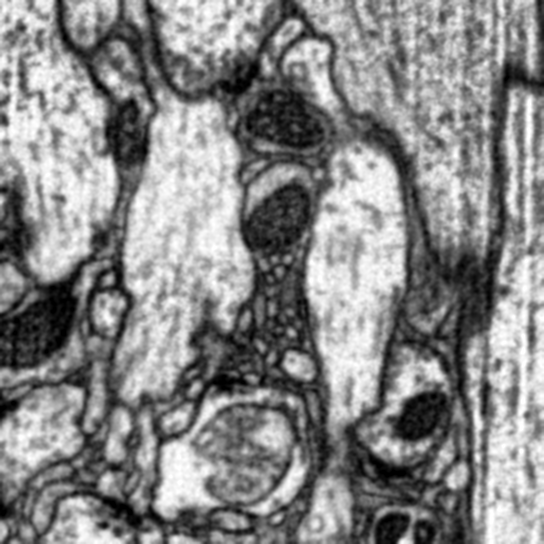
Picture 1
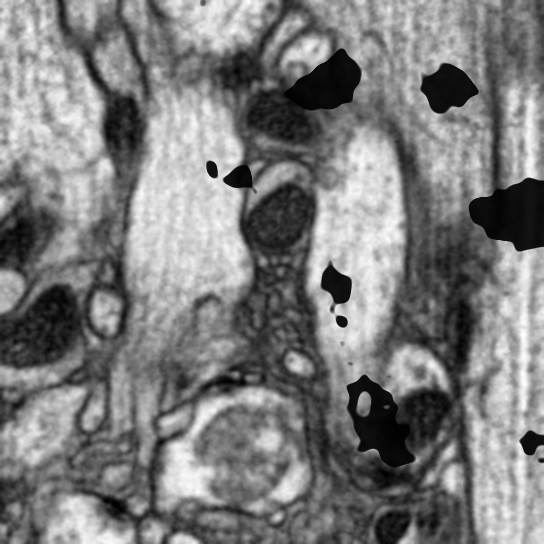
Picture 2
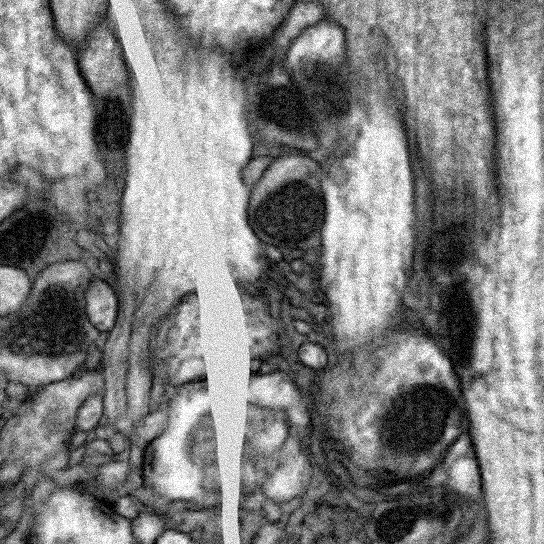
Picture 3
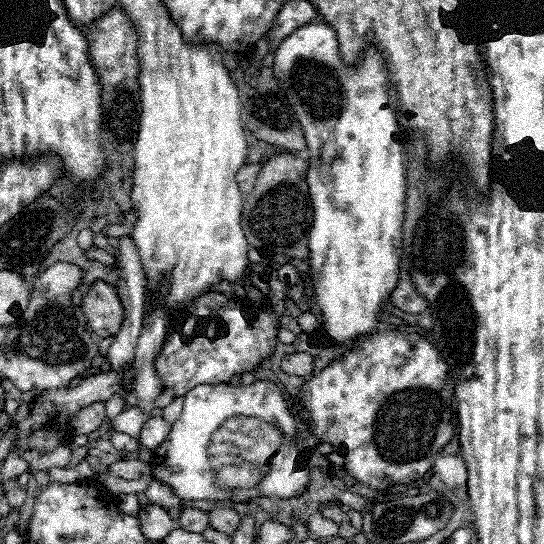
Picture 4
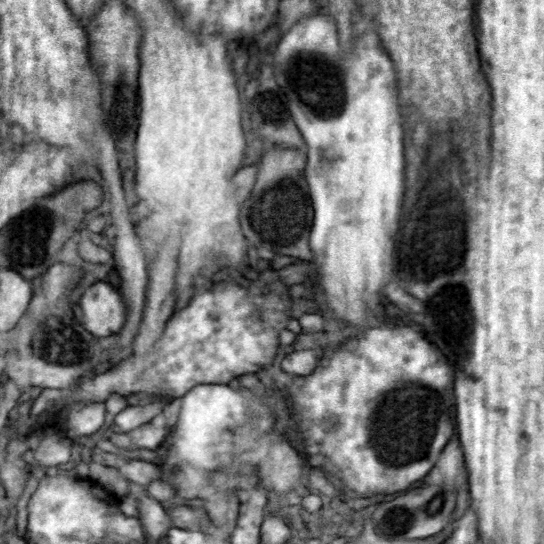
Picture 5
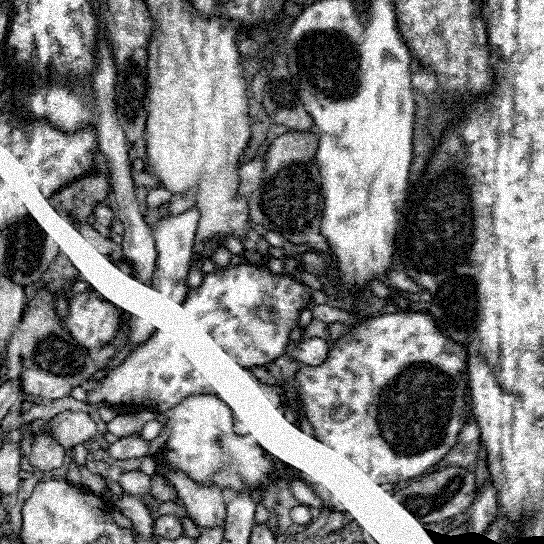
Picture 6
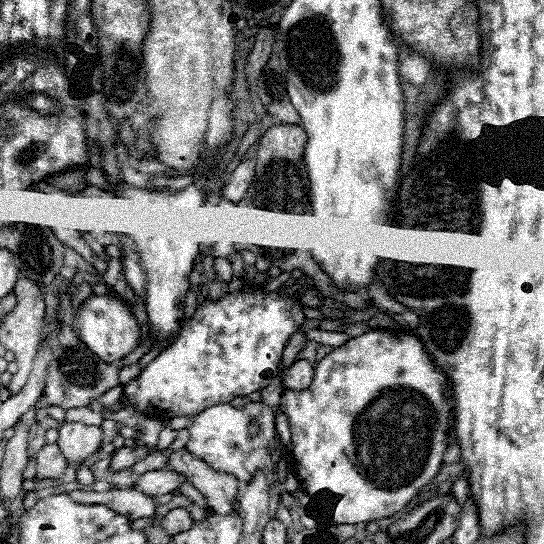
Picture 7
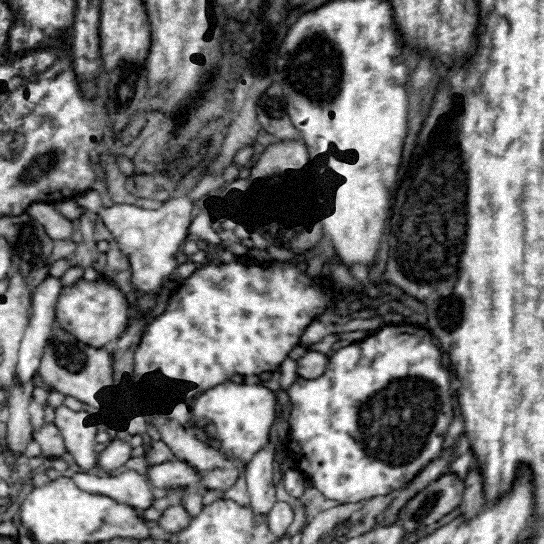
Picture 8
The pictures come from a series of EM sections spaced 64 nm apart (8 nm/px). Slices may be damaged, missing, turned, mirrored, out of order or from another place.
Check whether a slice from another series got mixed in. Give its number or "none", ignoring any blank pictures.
none

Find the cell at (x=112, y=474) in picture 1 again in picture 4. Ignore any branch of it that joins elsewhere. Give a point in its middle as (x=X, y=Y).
(x=130, y=470)

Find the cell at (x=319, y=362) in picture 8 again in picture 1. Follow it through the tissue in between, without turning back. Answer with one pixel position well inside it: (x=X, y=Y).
(x=296, y=364)

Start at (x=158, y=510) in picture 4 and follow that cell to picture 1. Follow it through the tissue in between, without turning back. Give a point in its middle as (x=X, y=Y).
(x=151, y=534)

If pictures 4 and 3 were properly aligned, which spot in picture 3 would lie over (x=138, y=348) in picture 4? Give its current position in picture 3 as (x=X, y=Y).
(x=130, y=343)

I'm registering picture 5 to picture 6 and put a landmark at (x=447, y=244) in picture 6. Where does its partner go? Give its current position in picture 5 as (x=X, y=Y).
(x=439, y=252)

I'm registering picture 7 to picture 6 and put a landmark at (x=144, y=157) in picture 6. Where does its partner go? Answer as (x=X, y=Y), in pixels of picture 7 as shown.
(x=138, y=145)

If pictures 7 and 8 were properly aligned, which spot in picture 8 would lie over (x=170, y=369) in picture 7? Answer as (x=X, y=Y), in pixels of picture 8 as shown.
(x=161, y=344)

